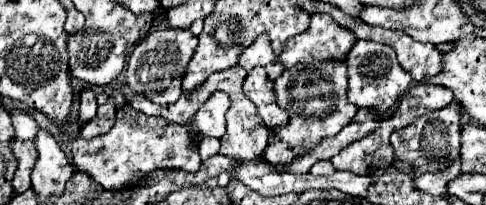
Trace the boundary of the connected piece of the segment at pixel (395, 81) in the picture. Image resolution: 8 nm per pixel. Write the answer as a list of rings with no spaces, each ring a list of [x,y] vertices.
[[[356,41],[354,47],[350,49],[348,57],[348,101],[354,103],[356,107],[366,107],[378,113],[390,111],[398,101],[404,91],[412,85],[412,77],[408,71],[400,67],[396,61],[396,51],[392,47],[386,47],[384,43],[376,41]]]

